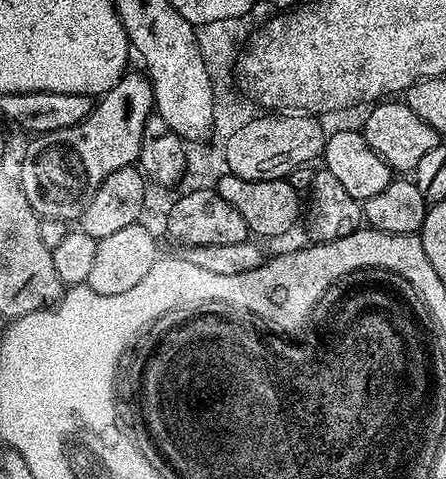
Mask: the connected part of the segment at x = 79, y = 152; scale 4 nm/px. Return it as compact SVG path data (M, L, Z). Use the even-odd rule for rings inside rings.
M127 72L122 79L95 101L94 111L72 128L48 132L29 139L22 171L16 177L39 219L54 219L70 224L81 219L92 196L116 172L138 161L140 140L154 109L154 84L145 73Z

